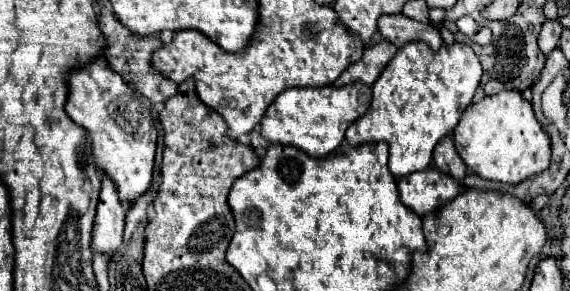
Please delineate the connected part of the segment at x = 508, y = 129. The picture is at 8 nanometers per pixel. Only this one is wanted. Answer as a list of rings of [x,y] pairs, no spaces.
[[[503,90],[499,94],[485,96],[477,104],[471,104],[463,112],[459,124],[453,130],[453,142],[455,142],[455,148],[457,148],[459,156],[463,158],[463,162],[475,174],[479,174],[481,178],[487,178],[487,180],[517,184],[517,182],[523,182],[523,180],[543,172],[551,162],[551,136],[543,130],[543,126],[535,118],[531,102],[527,102],[519,90]]]

